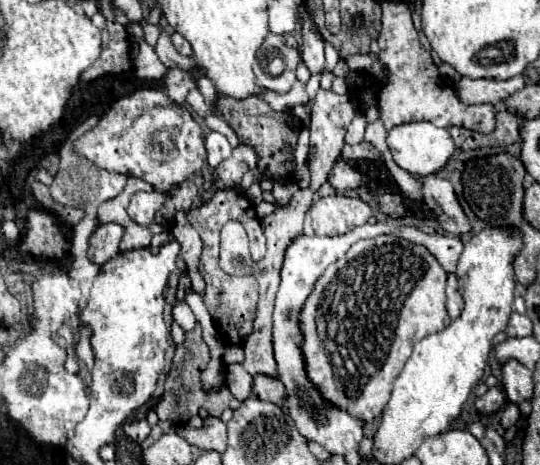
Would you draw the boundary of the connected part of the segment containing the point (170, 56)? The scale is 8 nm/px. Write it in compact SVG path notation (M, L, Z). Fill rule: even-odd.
M161 32L155 50L157 50L157 56L161 58L161 62L163 62L167 68L193 68L193 66L197 66L193 58L181 56L181 54L175 50L175 46L173 46L173 42L171 42L171 36L169 36L167 32Z

